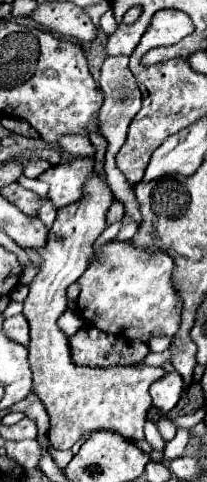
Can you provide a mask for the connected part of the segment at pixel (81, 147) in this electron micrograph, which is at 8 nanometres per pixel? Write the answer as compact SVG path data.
M76 135L62 137L62 139L60 139L60 147L64 147L70 155L94 157L94 147L92 147L92 143L90 143L86 137L76 137Z

